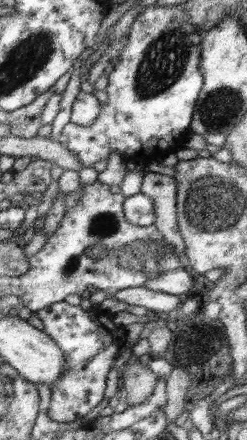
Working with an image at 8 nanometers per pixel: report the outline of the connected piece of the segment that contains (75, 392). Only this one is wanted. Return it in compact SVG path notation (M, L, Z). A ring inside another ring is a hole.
M65 301L36 311L36 316L42 320L46 334L61 346L62 354L65 354L65 373L50 386L48 416L57 423L79 421L105 399L106 377L119 356L119 349L127 341L126 329L110 314L82 310Z

